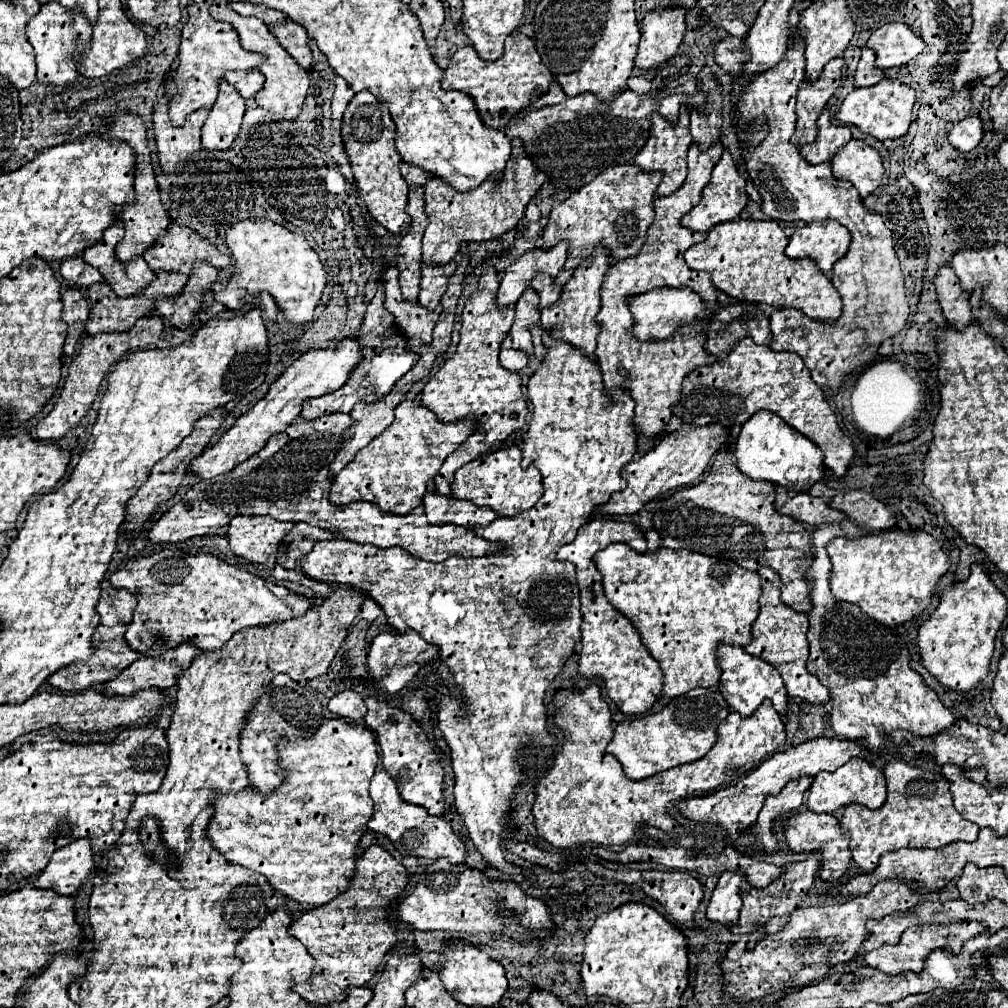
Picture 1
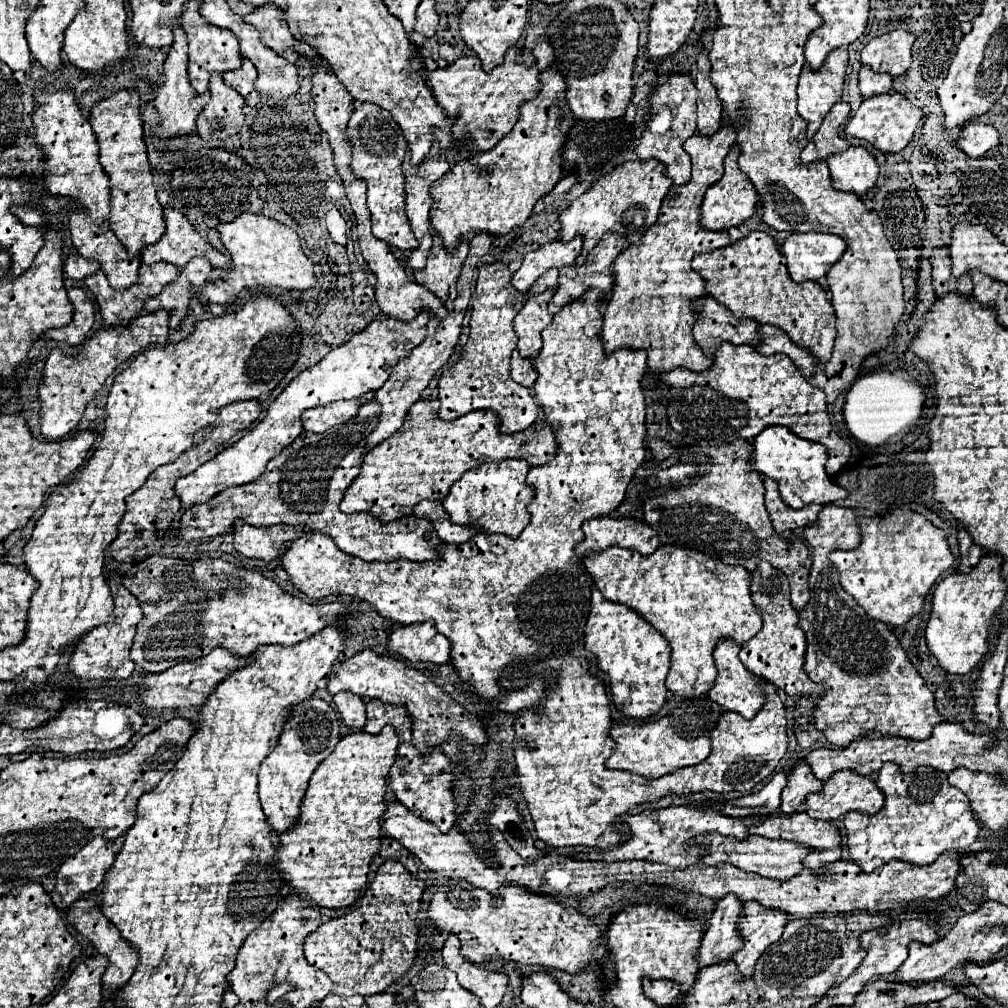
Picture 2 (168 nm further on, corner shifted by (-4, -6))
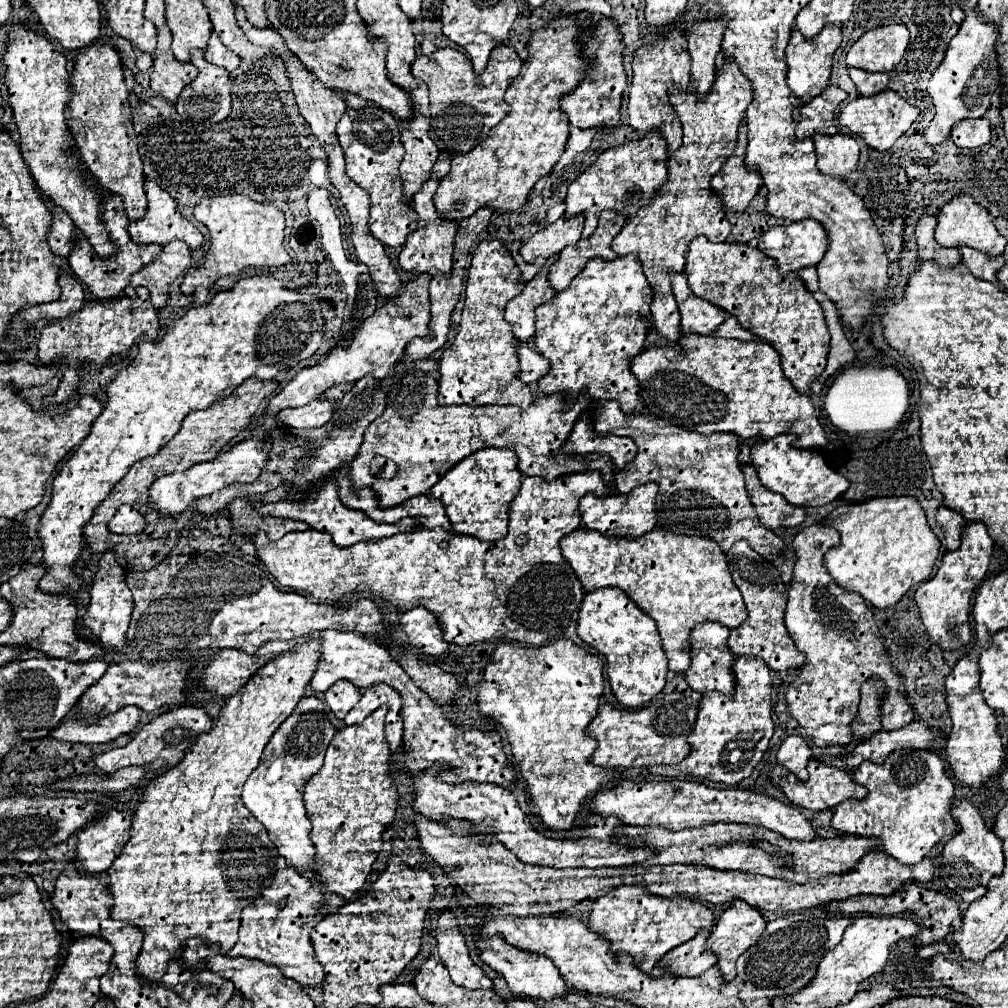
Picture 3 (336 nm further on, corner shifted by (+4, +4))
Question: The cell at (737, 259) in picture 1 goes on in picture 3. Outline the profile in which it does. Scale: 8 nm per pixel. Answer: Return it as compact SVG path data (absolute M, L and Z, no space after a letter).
M698 236L692 240L688 256L686 256L686 278L692 288L692 292L714 306L728 310L732 316L738 318L742 328L750 330L754 336L766 340L772 344L772 348L780 354L782 358L782 370L786 378L794 384L794 388L800 394L810 394L814 382L820 378L820 374L826 368L826 354L828 354L828 344L830 344L830 332L824 320L824 312L820 304L814 300L814 296L806 290L804 282L796 272L780 274L770 258L764 258L764 254L758 252L758 248L750 244L714 244L708 242L704 236Z

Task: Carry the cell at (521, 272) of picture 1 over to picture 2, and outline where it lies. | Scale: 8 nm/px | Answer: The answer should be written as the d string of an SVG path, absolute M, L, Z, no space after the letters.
M582 236L570 240L568 244L564 242L550 242L534 252L528 252L522 260L520 270L512 276L512 286L520 294L528 294L530 286L550 268L568 268L574 264L576 256L582 250Z

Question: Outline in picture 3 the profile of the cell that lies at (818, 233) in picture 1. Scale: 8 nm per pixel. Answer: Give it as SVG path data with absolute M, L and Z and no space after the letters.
M808 218L800 220L800 222L772 226L758 238L758 250L766 258L772 258L778 266L778 272L782 272L782 274L796 272L806 266L816 266L818 260L824 256L826 246L828 246L828 238L824 234L824 228L816 220L808 220Z

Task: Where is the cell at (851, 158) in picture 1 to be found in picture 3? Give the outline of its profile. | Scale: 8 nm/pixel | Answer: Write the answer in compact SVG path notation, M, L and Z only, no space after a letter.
M816 134L812 136L818 154L818 170L828 176L846 178L854 172L860 148L858 142L848 134Z

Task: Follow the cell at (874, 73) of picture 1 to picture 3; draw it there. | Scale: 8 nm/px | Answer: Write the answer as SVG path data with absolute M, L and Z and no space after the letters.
M850 68L848 72L860 96L872 96L888 88L888 74L872 74L872 72L858 70L858 68Z

